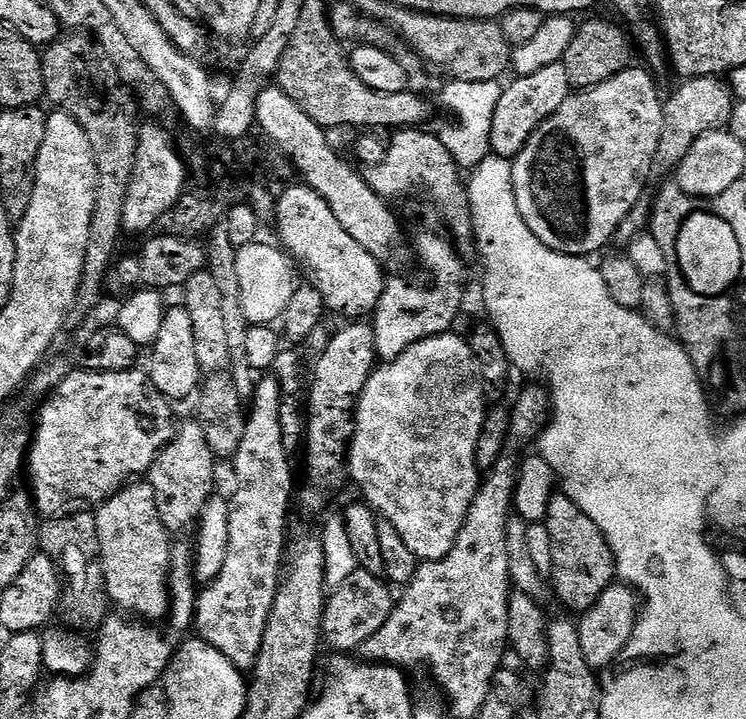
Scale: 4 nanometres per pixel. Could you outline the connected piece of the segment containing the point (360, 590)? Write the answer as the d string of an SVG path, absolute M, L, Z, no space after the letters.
M357 567L356 572L350 574L350 578L346 578L346 582L342 582L342 586L331 589L330 595L327 597L322 621L323 643L327 647L329 644L333 648L331 651L336 654L352 654L359 650L374 634L378 634L378 630L382 630L382 626L386 626L394 607L394 596L392 600L391 590L393 591L381 577L370 574L362 567Z

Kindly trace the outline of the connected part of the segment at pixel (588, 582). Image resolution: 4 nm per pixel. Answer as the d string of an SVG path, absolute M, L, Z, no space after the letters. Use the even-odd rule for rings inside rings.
M563 494L550 498L550 510L543 520L550 534L550 558L552 571L550 583L557 601L561 600L568 609L576 614L588 611L598 598L602 598L605 590L614 583L618 573L616 559L598 526L576 503Z

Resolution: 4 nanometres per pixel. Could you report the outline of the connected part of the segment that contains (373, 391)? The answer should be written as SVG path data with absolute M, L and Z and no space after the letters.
M445 334L443 336L431 336L414 346L410 346L397 360L384 362L377 367L376 371L366 382L366 386L360 395L360 401L356 404L356 429L352 435L352 446L348 450L348 475L351 483L356 483L360 487L363 499L369 508L376 513L377 517L383 523L394 526L398 534L402 534L402 542L414 550L417 561L441 560L454 546L458 534L464 525L466 514L474 502L476 492L480 489L482 483L482 473L476 466L476 447L478 438L482 434L482 422L486 405L484 405L484 395L486 389L484 381L480 379L478 362L474 358L471 346L467 339L462 335L452 336Z

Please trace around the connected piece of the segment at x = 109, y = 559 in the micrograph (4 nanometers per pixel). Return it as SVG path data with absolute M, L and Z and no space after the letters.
M129 483L99 505L94 515L109 601L124 611L121 613L131 614L144 622L160 622L156 620L163 616L165 619L170 612L170 573L174 540L162 524L150 484Z

